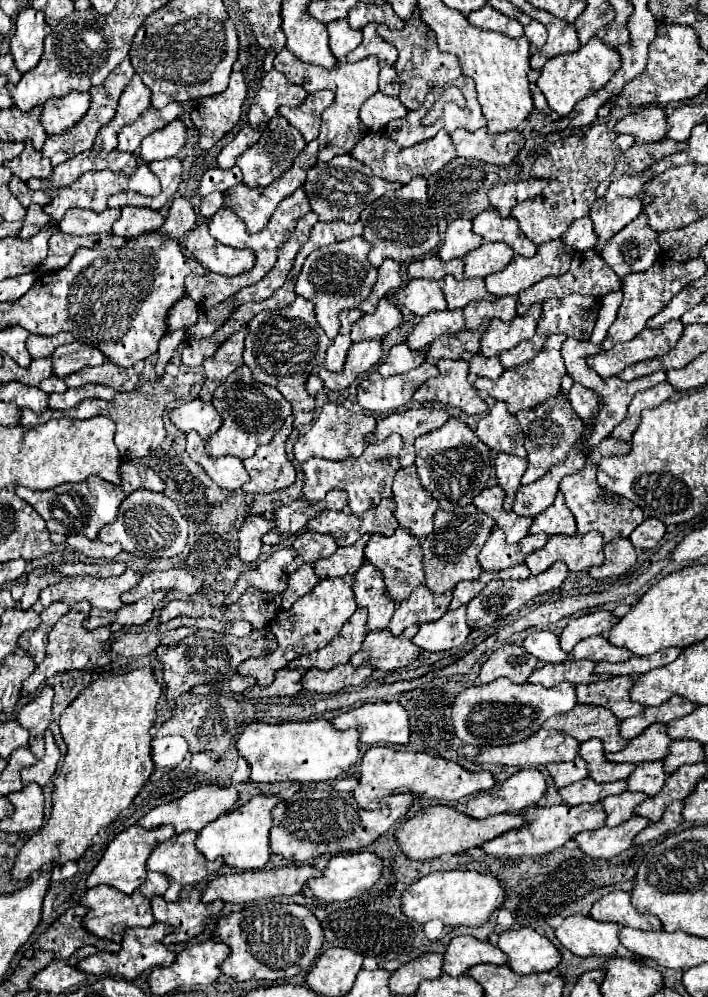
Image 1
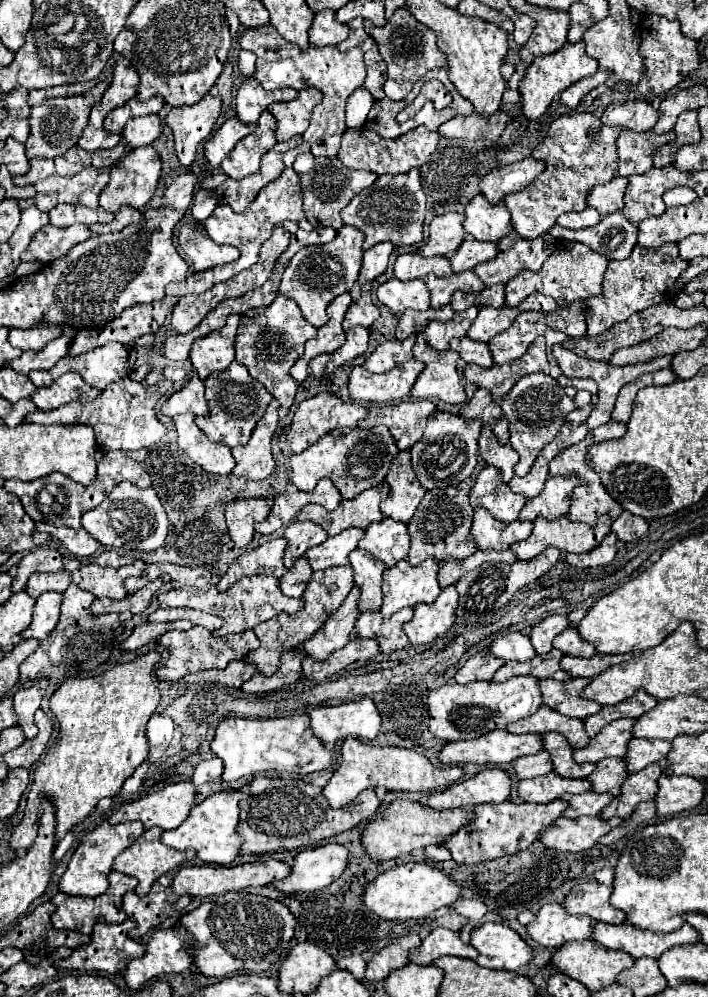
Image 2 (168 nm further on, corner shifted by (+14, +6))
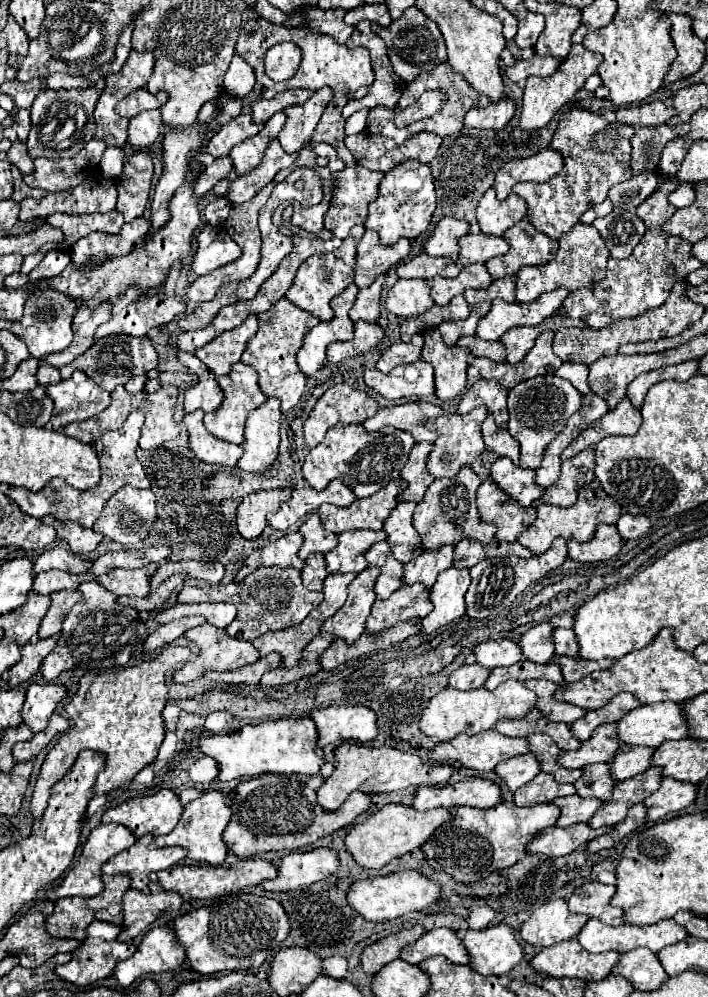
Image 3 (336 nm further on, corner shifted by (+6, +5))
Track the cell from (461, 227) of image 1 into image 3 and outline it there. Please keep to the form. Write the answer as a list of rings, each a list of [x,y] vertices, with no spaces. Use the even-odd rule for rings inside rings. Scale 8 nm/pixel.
[[[442,217],[424,243],[424,251],[432,257],[450,257],[458,253],[458,239],[466,235],[470,225],[454,217]]]

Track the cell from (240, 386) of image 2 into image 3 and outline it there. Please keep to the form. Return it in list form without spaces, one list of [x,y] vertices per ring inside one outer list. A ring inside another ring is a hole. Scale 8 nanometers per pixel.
[[[244,363],[232,365],[232,373],[222,375],[222,377],[216,377],[216,381],[218,381],[220,389],[224,391],[224,401],[222,401],[220,409],[204,415],[204,425],[218,439],[224,439],[228,443],[240,443],[242,441],[242,433],[244,433],[246,415],[252,409],[260,407],[268,397],[258,387],[258,373],[250,365],[244,365]]]

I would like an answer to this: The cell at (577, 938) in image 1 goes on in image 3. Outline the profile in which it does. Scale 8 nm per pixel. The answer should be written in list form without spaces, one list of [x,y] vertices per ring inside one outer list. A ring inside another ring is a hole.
[[[552,899],[522,923],[520,937],[532,947],[548,947],[574,939],[586,921],[586,915],[570,913],[564,899]]]

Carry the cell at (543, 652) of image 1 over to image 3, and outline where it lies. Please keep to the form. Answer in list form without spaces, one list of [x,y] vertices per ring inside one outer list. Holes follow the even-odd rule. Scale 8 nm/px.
[[[498,639],[498,641],[478,643],[472,649],[472,655],[474,655],[476,663],[486,667],[486,669],[510,667],[510,665],[514,665],[514,663],[524,659],[520,647],[512,639]]]

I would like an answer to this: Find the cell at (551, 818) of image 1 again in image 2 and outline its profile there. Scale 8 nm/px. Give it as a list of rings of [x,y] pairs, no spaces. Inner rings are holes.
[[[554,800],[548,804],[532,804],[532,802],[500,802],[500,804],[480,804],[472,808],[474,822],[456,834],[452,834],[444,846],[452,852],[452,858],[458,864],[478,864],[494,858],[502,858],[508,854],[516,854],[520,850],[526,850],[532,840],[538,838],[538,832],[558,820],[562,812],[568,808],[564,800]]]

